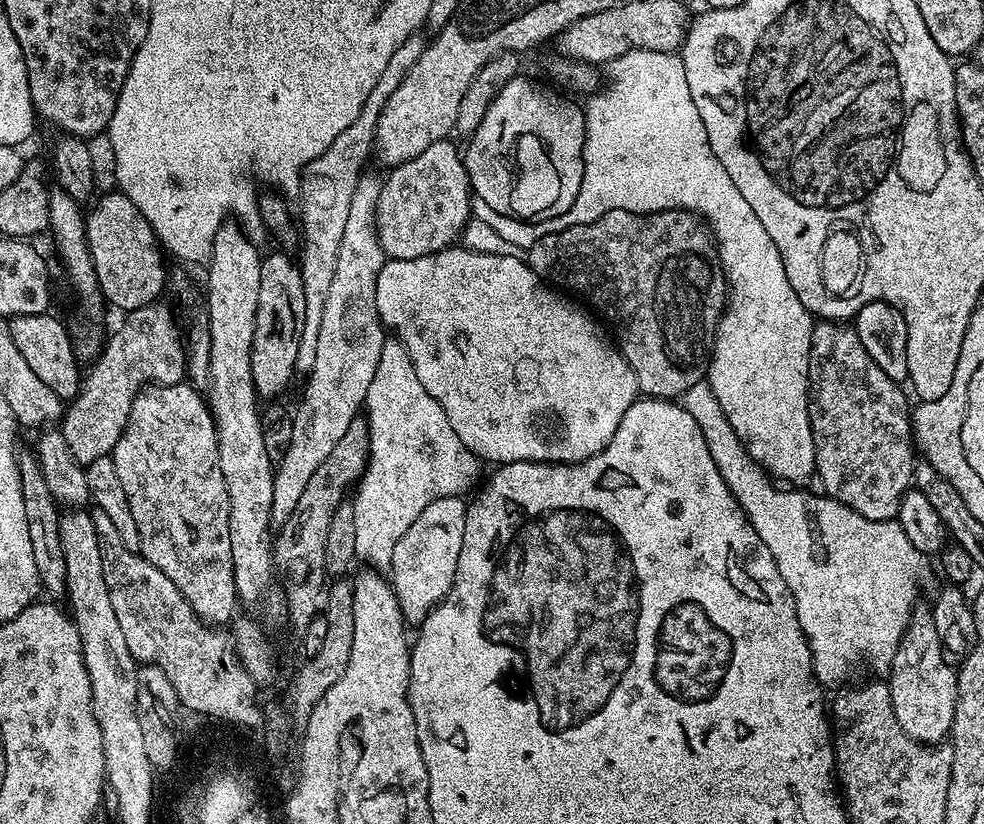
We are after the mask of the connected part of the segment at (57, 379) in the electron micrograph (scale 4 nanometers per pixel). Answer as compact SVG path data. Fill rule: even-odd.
M48 312L42 314L26 314L25 316L13 316L8 320L10 326L10 338L18 346L22 358L30 365L30 370L58 394L61 401L71 401L73 396L80 392L82 383L82 364L76 359L76 346L73 337L64 329L64 324L58 317Z

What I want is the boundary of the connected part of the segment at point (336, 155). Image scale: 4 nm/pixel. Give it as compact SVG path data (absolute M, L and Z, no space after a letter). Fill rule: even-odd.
M417 34L406 38L398 50L394 50L390 62L382 70L378 83L370 89L366 98L366 106L362 106L358 118L302 169L304 176L300 180L300 224L304 227L304 249L298 255L300 273L302 274L302 290L306 294L306 322L302 326L302 342L298 342L298 362L296 372L307 374L314 366L314 354L318 350L318 329L322 327L322 310L326 307L326 294L330 294L330 285L334 279L334 270L338 267L338 249L342 246L342 233L346 227L346 218L350 215L350 198L354 198L354 186L358 186L358 178L365 171L364 164L374 152L376 127L378 118L394 90L402 86L402 78L418 62L426 40Z

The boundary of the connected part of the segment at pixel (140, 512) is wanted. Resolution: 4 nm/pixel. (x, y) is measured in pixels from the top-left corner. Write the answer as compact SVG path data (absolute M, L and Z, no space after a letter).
M188 382L145 387L134 398L134 406L130 410L126 430L122 434L122 438L118 438L118 446L114 446L111 457L114 462L114 470L118 470L118 479L122 481L122 490L126 490L128 495L130 510L134 513L134 523L138 525L140 555L145 556L158 570L162 570L162 574L166 574L166 578L170 578L170 582L174 582L174 586L178 586L178 590L188 599L190 606L199 614L205 624L224 626L228 619L231 621L237 615L235 612L236 608L238 609L234 562L230 558L230 498L226 494L226 478L222 478L222 466L218 466L216 423L212 421L212 413L205 397Z

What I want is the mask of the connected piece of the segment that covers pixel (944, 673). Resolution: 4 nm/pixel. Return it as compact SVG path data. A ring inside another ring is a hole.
M927 607L915 609L914 615L908 625L907 630L904 632L904 637L900 639L900 649L894 654L892 659L892 667L886 673L886 683L890 690L890 702L894 706L894 718L898 718L898 726L902 726L902 730L906 730L906 734L910 734L910 738L914 738L919 744L927 744L935 746L941 742L949 739L952 731L952 723L954 722L954 702L956 701L956 668L950 663L949 657L944 651L942 642L940 641L940 632L934 630L934 622Z

